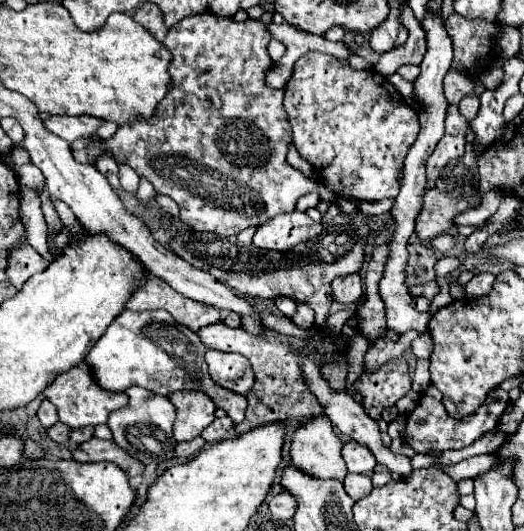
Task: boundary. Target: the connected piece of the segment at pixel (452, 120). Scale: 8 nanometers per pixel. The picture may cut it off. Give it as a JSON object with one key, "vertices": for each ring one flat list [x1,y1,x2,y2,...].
{"vertices":[[450,104,448,106,448,114,446,114,446,132,442,136,442,140,436,144,434,152,430,154,428,162,426,162,426,174,428,174,428,190,434,188,434,182,442,170,442,166,450,160,450,158,458,158,464,152,466,146,466,138,464,138,464,116,458,110,458,104]]}

